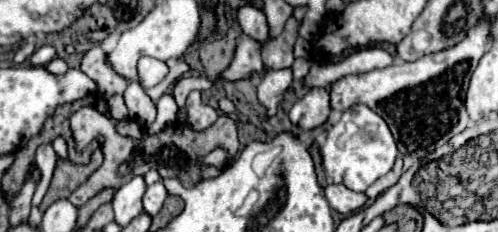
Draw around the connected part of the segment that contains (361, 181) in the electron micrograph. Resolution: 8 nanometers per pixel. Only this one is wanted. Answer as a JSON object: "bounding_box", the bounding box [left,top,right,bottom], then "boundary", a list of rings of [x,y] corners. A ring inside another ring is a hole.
{"bounding_box":[320,105,398,191],"boundary":[[[354,105],[352,109],[344,111],[340,121],[328,131],[320,153],[328,179],[334,179],[334,183],[344,183],[352,191],[366,191],[378,177],[392,169],[398,149],[386,121],[366,105]],[[350,121],[354,125],[354,133],[348,131]]]}

